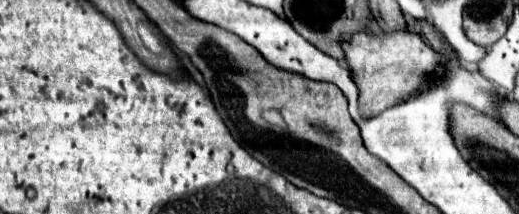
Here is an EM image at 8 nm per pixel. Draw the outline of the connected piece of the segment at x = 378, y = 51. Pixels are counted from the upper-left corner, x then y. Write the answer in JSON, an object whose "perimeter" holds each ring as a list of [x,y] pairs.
{"perimeter":[[[397,31],[397,33],[355,33],[353,41],[343,43],[343,51],[347,55],[347,65],[353,71],[353,79],[359,87],[359,107],[365,117],[375,117],[387,107],[403,101],[419,87],[429,85],[433,79],[433,69],[439,67],[439,55],[423,43],[417,33]]]}

